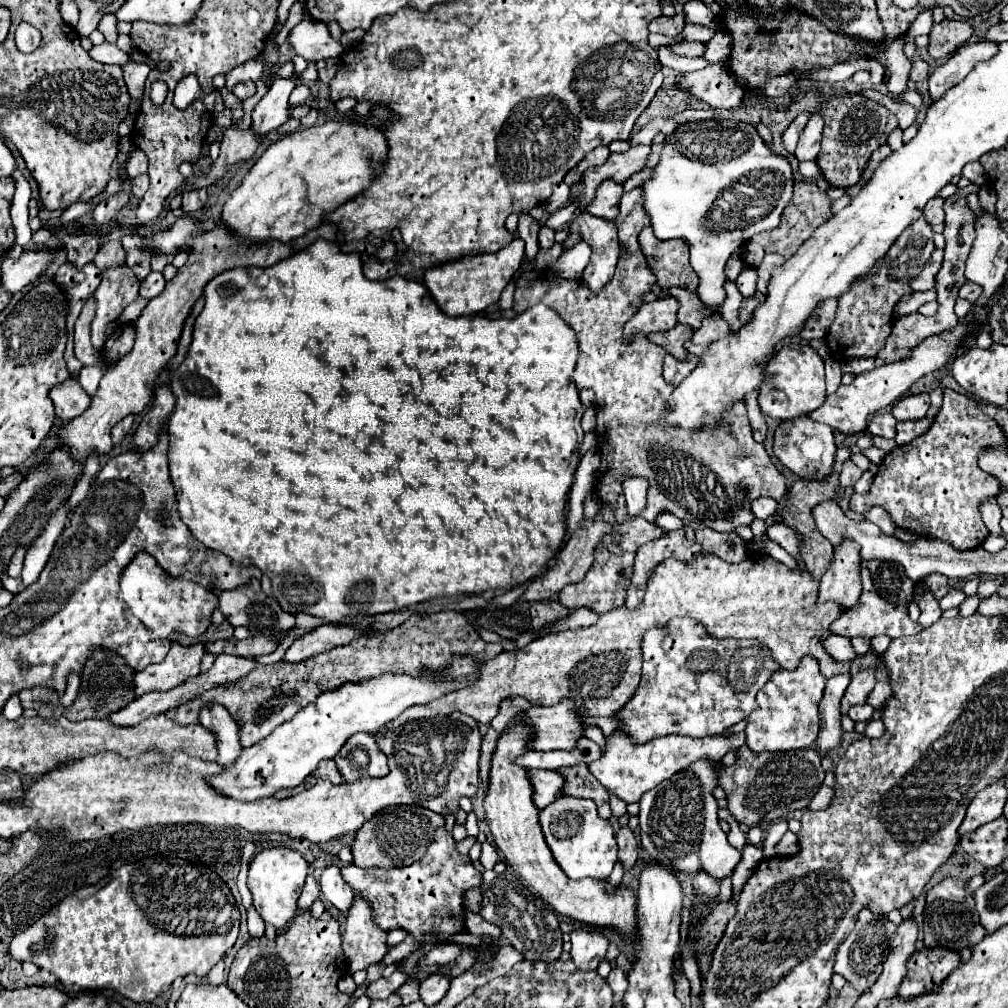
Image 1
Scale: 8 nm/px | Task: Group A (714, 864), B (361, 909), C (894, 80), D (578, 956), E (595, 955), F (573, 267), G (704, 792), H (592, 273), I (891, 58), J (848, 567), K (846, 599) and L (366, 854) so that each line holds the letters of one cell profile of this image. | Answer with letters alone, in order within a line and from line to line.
A G
B
C I
D E
F
H
J K
L

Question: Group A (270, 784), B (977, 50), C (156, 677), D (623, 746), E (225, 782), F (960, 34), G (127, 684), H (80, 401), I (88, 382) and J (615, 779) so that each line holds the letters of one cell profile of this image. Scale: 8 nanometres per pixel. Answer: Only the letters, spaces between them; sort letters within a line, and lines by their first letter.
A E
B
C
D J
F
G
H
I

